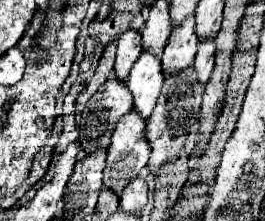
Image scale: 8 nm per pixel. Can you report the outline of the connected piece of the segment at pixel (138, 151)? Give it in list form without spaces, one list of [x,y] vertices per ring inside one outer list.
[[[130,111],[114,129],[104,167],[104,183],[114,191],[122,191],[138,177],[150,159],[152,149],[144,135],[144,127],[146,121],[136,111]]]

